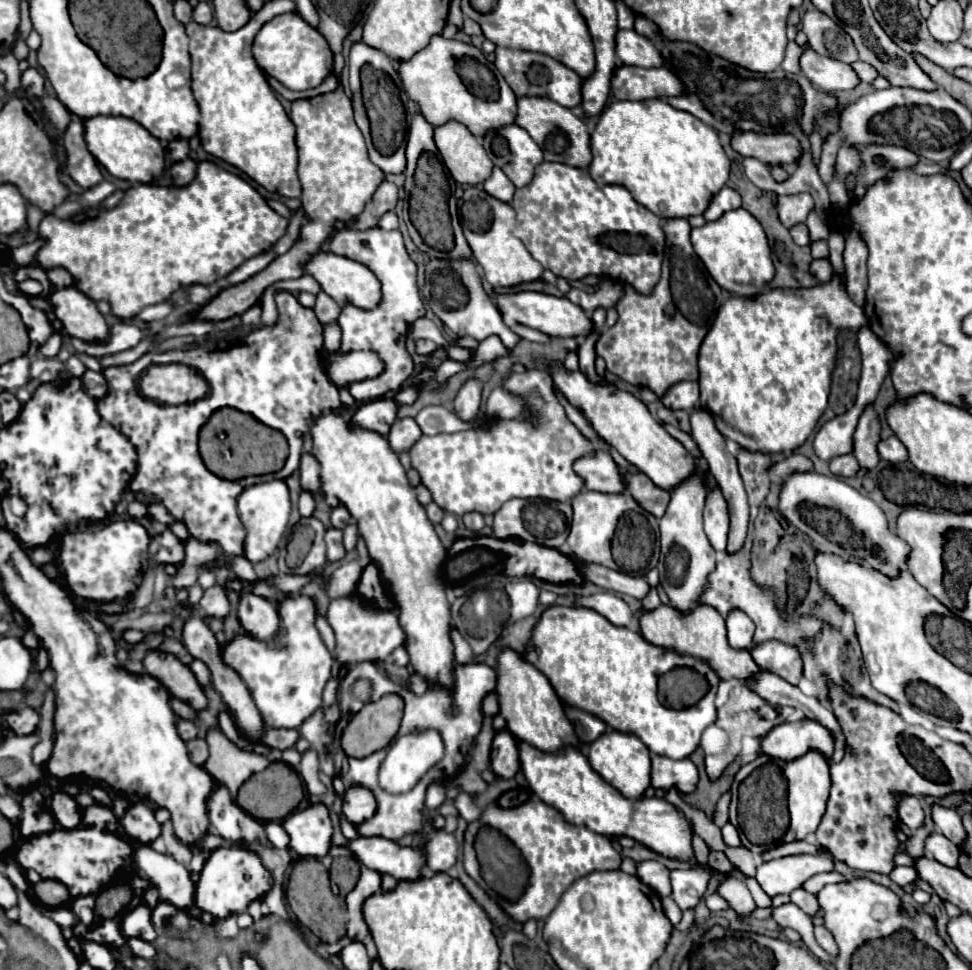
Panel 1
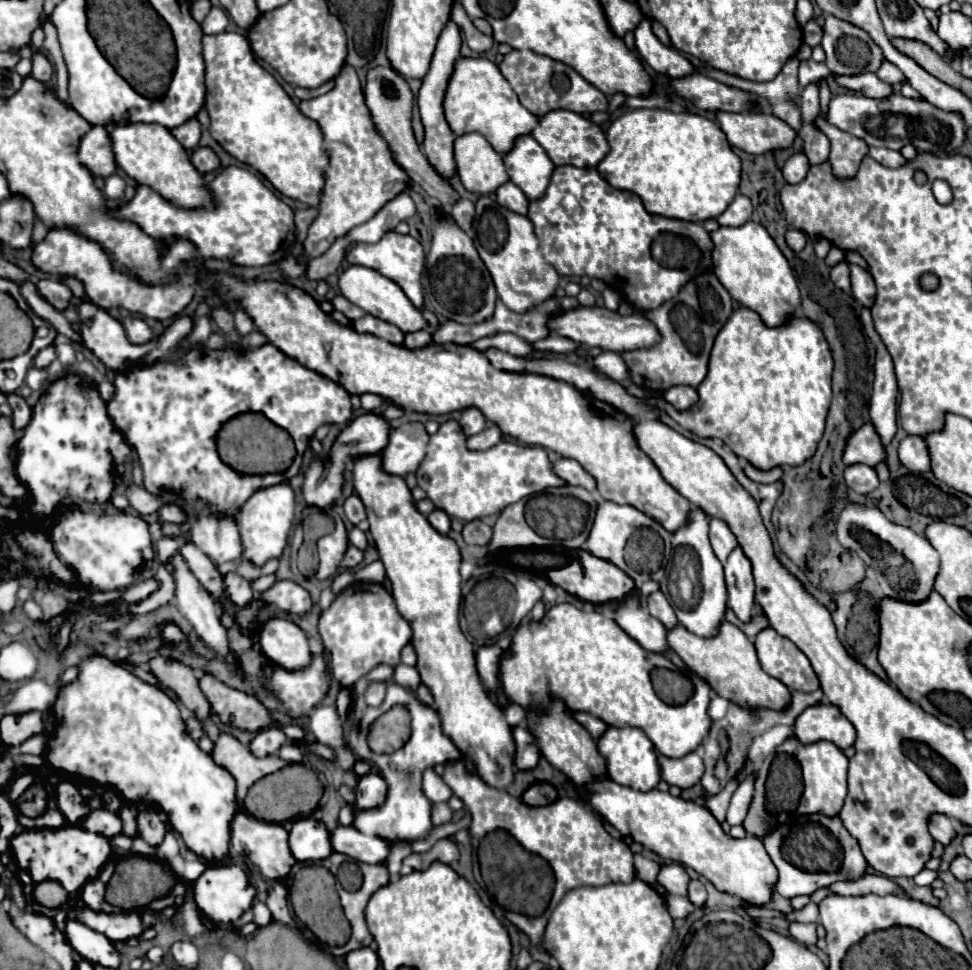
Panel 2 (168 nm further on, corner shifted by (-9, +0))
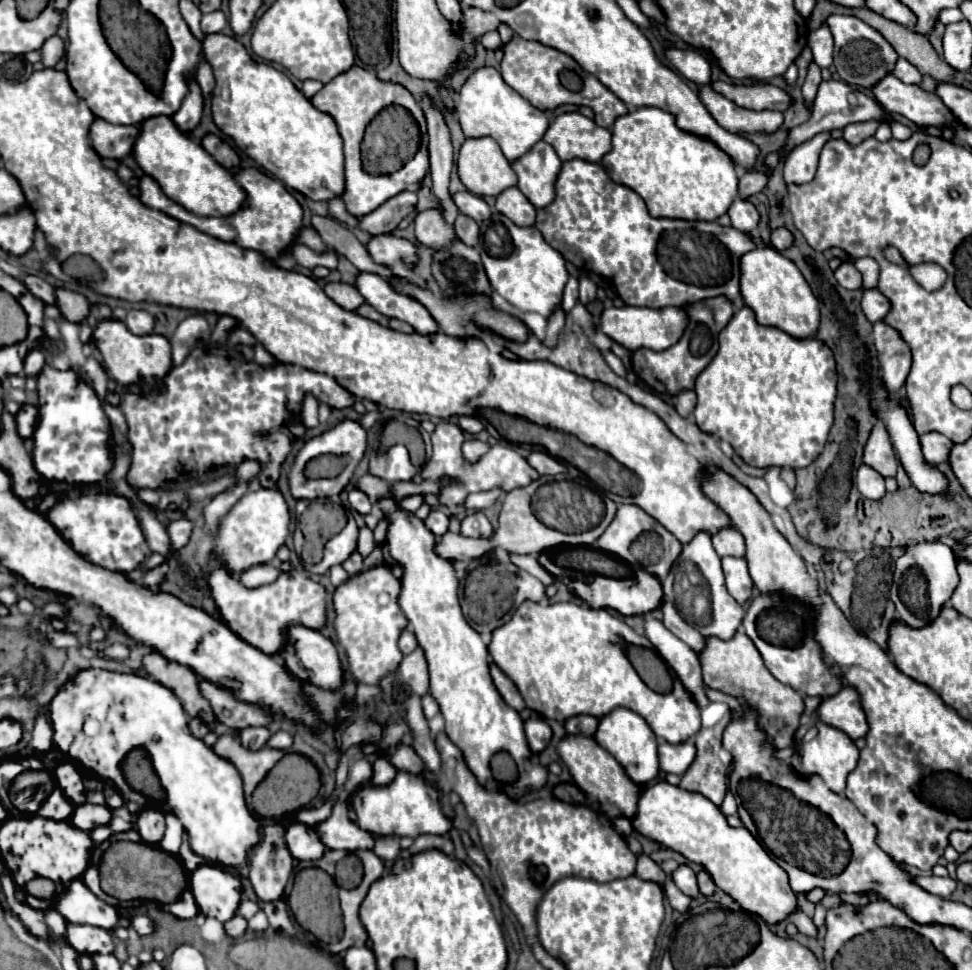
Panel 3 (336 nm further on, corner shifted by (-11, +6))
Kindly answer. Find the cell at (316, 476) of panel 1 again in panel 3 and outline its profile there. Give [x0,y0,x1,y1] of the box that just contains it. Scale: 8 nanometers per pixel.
[301,394,319,428]

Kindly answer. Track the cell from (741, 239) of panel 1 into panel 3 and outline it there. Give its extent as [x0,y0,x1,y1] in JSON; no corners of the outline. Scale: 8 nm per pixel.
[740,238,820,338]

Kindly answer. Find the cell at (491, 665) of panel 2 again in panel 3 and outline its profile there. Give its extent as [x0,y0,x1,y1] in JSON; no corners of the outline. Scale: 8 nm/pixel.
[490,664,524,710]

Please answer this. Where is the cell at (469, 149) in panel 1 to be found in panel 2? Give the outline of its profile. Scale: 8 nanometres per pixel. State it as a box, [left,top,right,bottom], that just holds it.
[454,132,508,194]

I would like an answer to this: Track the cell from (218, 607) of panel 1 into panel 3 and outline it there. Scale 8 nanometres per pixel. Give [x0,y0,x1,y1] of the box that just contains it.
[240,564,280,588]

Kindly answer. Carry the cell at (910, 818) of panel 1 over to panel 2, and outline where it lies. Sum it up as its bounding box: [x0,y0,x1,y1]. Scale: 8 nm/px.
[928,814,954,846]

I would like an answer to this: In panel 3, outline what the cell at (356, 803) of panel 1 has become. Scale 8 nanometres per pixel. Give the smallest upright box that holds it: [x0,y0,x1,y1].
[372,758,396,786]

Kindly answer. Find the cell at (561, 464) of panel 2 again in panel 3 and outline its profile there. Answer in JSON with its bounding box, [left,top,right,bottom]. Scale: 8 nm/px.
[526,452,566,474]

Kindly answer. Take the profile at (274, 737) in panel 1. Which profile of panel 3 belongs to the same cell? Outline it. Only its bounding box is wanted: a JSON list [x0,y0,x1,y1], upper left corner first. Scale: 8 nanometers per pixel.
[238,728,270,750]

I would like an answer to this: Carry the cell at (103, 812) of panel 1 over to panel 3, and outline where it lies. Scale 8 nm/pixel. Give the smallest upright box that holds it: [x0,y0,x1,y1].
[70,804,110,830]

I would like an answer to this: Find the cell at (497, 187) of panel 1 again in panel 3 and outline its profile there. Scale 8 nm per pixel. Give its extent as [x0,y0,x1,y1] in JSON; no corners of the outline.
[496,188,536,226]

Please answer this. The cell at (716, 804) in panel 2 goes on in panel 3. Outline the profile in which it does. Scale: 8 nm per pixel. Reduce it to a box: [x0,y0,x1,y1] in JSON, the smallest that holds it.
[700,632,804,748]

